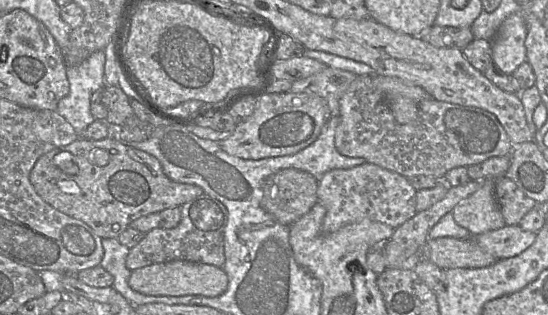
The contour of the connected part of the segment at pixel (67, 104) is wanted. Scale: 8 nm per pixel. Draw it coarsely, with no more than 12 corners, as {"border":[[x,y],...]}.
{"border":[[104,50],[67,66],[69,93],[55,111],[79,137],[95,121],[105,85]]}

